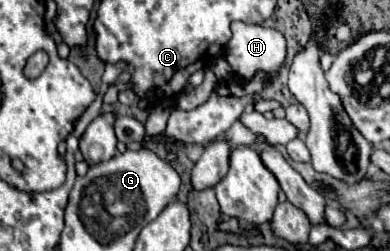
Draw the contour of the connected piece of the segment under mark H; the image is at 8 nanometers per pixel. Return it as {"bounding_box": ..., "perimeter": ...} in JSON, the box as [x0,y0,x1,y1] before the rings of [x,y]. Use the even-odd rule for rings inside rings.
{"bounding_box":[226,23,286,83],"perimeter":[[[234,23],[232,25],[232,39],[226,45],[226,59],[232,65],[232,69],[246,79],[252,79],[256,71],[266,71],[268,83],[278,79],[280,69],[286,61],[286,39],[280,31],[260,27],[260,25],[246,25],[246,23]]]}

